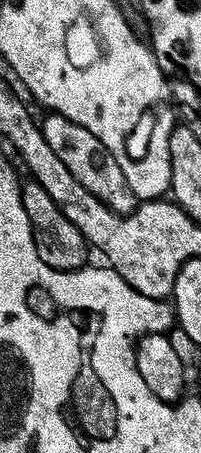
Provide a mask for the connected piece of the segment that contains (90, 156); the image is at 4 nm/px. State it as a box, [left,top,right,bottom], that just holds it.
[42,112,138,214]

